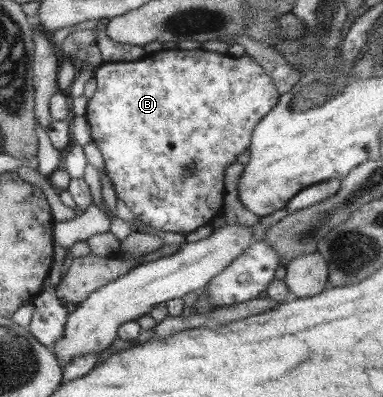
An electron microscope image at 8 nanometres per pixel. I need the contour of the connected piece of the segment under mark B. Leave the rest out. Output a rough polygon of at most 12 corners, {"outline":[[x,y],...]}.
{"outline":[[252,56],[103,62],[85,118],[117,196],[187,235],[279,97]]}

